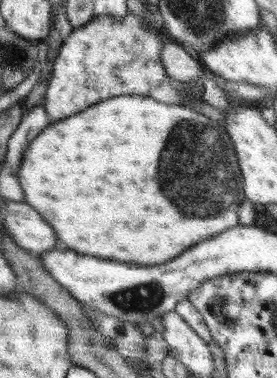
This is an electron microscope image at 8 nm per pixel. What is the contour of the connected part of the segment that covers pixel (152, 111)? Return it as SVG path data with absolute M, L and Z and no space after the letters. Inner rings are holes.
M141 95L114 96L87 107L84 112L51 123L27 148L19 171L19 183L24 191L23 197L25 197L23 202L33 207L43 219L49 222L55 229L62 247L99 259L109 258L109 260L129 264L157 265L170 262L189 248L195 247L199 242L209 240L211 236L215 236L227 228L237 227L237 224L240 224L239 217L237 217L239 205L246 199L234 145L221 124L195 112L189 105L167 104Z

